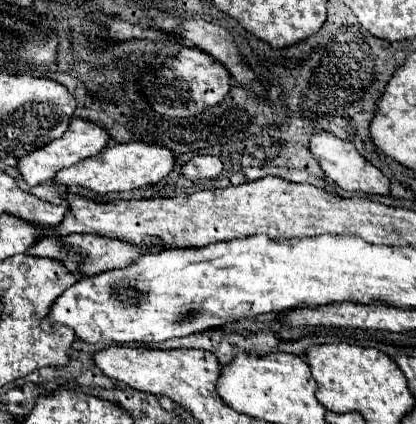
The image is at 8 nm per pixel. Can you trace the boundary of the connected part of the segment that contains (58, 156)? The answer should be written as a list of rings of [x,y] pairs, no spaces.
[[[75,118],[75,120],[71,120],[67,132],[61,138],[57,138],[57,140],[45,144],[45,146],[41,146],[41,148],[17,158],[17,170],[23,176],[23,180],[27,182],[27,186],[47,184],[47,182],[53,180],[55,172],[59,172],[61,168],[73,166],[83,158],[99,154],[107,146],[107,142],[109,142],[109,136],[107,136],[107,132],[103,128],[99,128],[99,126],[95,126],[95,124],[87,122],[87,120]]]

